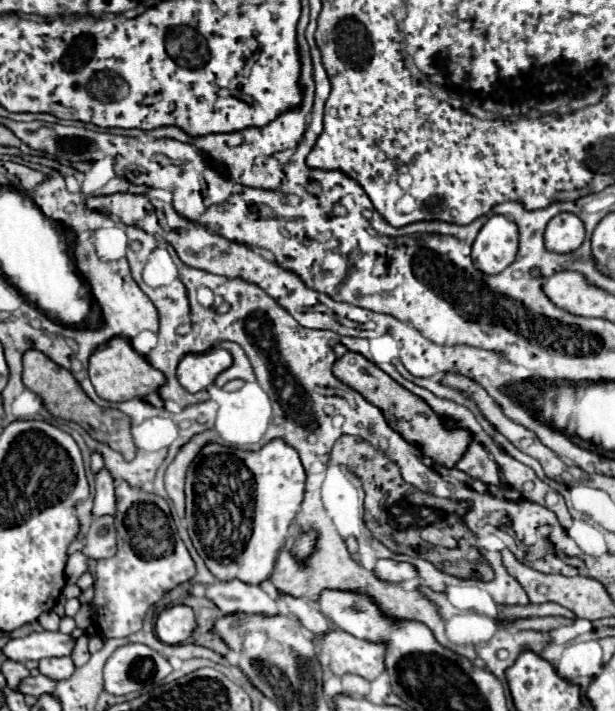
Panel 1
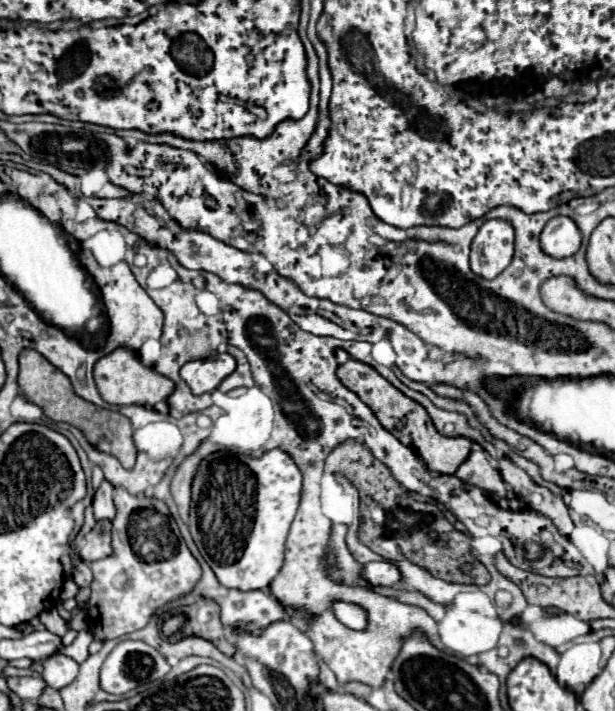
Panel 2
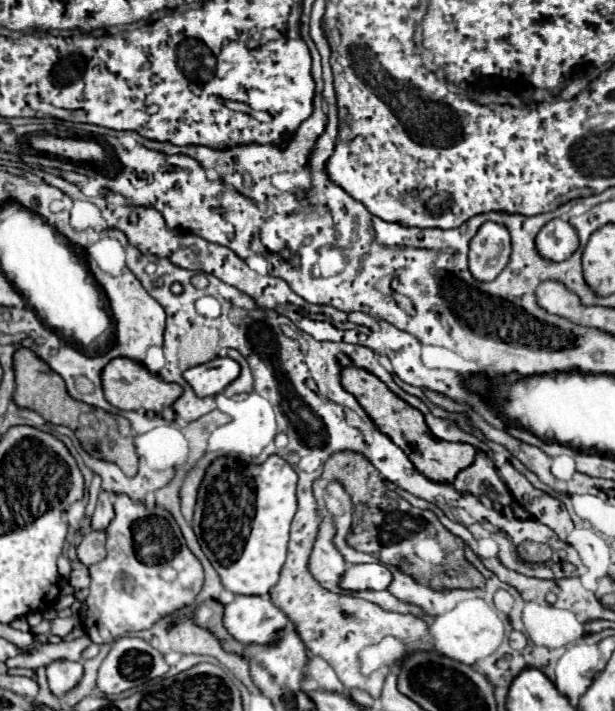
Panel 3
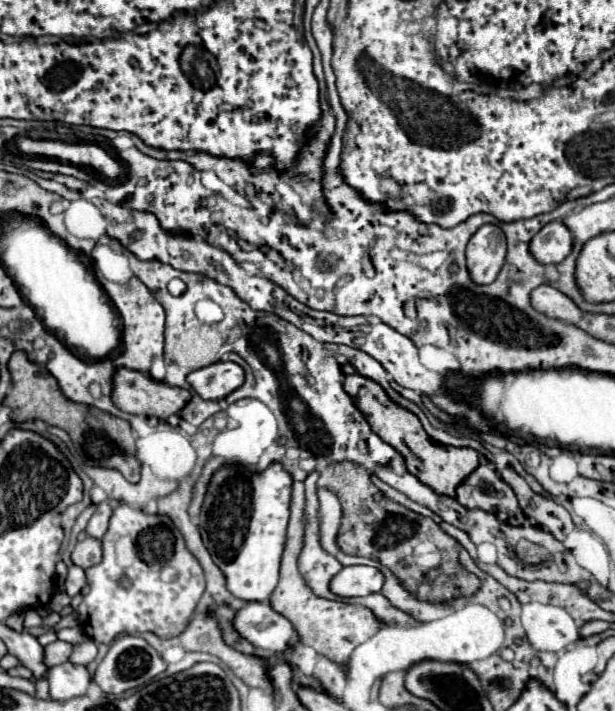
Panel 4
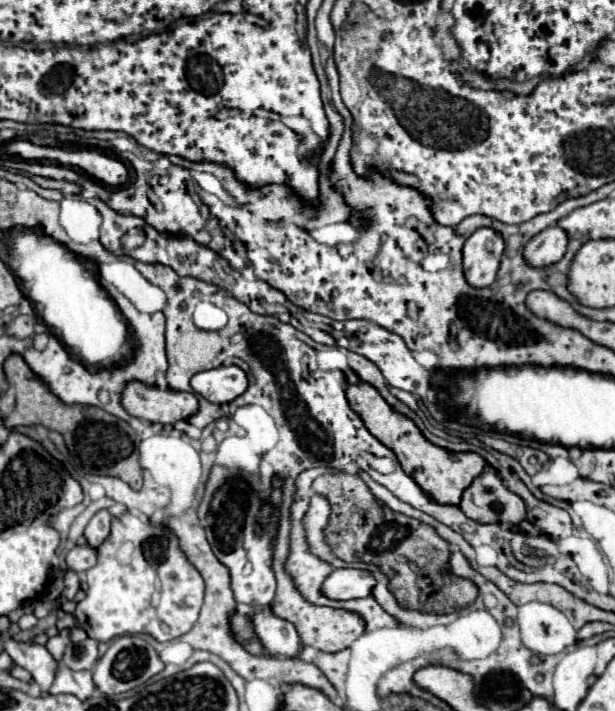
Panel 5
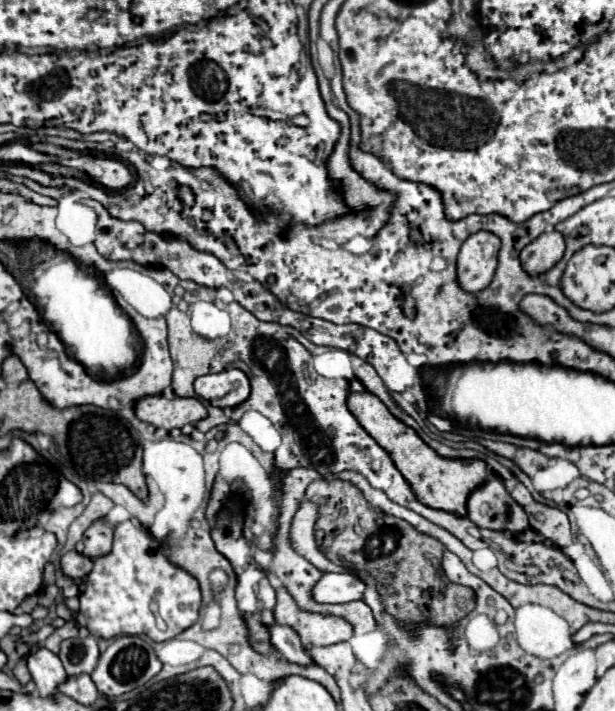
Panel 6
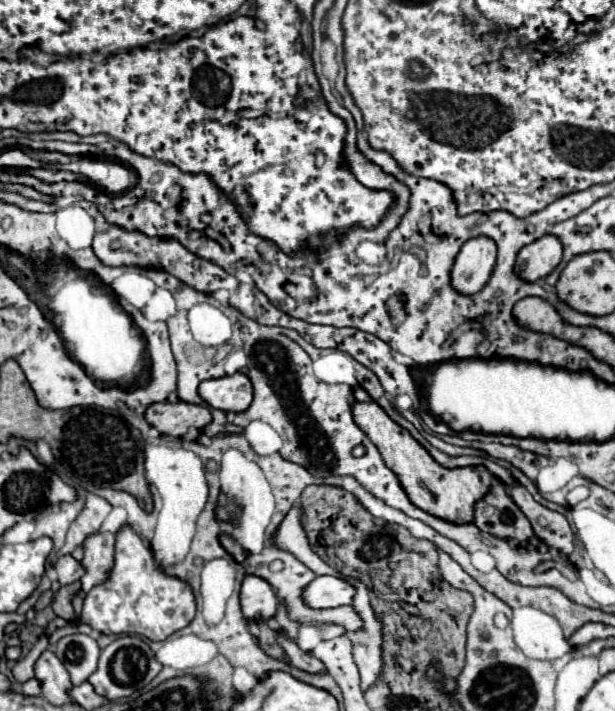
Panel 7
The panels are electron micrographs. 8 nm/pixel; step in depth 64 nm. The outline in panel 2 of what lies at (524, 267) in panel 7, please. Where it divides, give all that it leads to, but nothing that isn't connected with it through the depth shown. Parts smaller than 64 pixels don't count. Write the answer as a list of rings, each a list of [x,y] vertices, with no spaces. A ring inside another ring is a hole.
[[[570,216],[552,218],[540,234],[542,250],[554,258],[574,256],[580,248],[580,242],[582,242],[580,228]]]

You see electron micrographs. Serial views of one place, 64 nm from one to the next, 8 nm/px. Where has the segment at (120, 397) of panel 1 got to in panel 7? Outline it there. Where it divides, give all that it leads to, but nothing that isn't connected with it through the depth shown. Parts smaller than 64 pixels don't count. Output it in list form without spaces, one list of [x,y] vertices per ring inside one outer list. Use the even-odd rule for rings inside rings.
[[[160,402],[160,404],[150,404],[144,412],[144,418],[148,420],[150,426],[158,428],[160,434],[170,434],[172,438],[180,438],[186,434],[190,426],[196,426],[202,430],[206,424],[212,422],[210,410],[200,404],[190,404],[190,402]]]

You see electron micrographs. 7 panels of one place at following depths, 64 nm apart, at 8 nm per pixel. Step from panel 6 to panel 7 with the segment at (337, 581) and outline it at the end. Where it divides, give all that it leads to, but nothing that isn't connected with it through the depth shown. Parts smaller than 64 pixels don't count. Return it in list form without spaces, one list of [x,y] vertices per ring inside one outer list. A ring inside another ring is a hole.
[[[318,576],[304,588],[304,602],[312,608],[334,608],[352,604],[356,588],[340,576]]]

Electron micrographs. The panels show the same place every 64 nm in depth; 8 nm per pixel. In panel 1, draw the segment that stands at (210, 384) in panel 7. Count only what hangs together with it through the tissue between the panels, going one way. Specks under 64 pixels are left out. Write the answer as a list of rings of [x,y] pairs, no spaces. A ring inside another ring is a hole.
[[[210,348],[206,352],[188,352],[184,360],[180,360],[176,368],[178,382],[188,390],[188,392],[198,392],[208,388],[214,378],[226,370],[232,364],[232,356],[224,348]]]

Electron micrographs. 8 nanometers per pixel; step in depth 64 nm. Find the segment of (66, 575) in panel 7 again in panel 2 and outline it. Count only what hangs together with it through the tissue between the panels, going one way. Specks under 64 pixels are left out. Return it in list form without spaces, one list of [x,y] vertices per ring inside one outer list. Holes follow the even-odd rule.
[[[98,520],[96,526],[86,534],[84,546],[80,548],[80,558],[84,562],[94,562],[112,554],[112,520]]]

